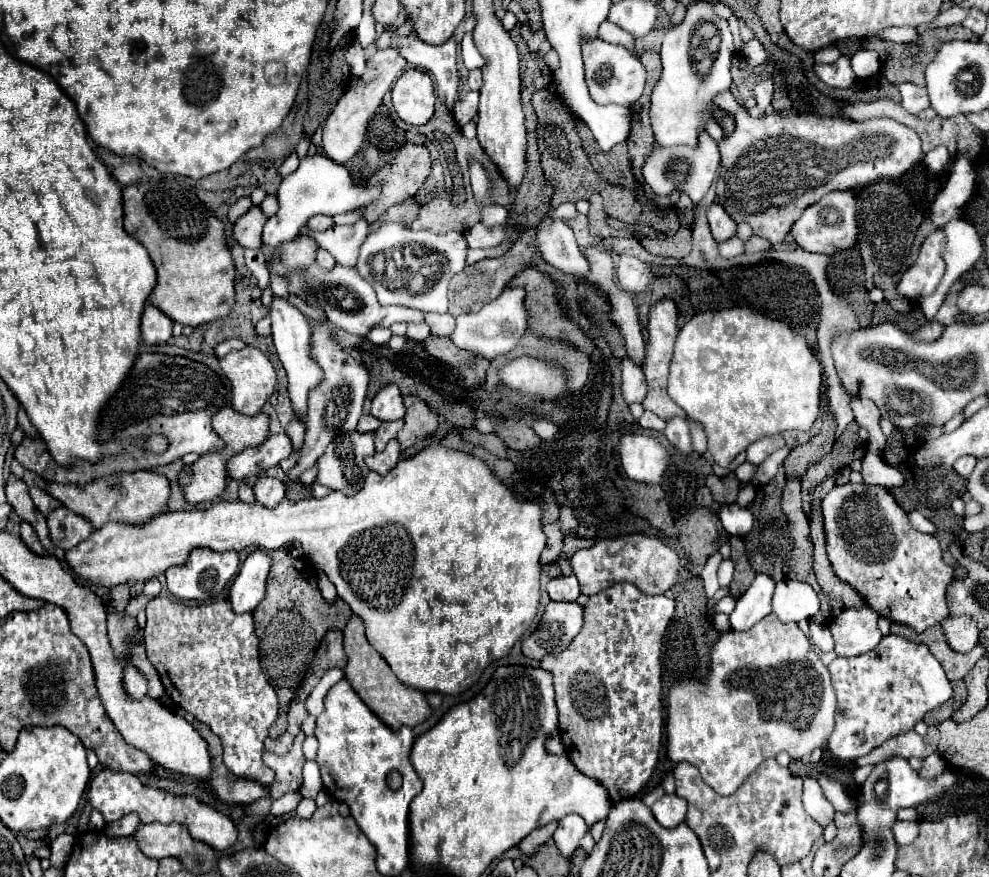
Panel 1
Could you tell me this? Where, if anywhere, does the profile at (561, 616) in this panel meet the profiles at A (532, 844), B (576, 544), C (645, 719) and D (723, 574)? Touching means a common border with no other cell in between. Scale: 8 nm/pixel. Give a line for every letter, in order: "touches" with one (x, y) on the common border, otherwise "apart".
A: apart
B: apart
C: touches (572, 638)
D: apart

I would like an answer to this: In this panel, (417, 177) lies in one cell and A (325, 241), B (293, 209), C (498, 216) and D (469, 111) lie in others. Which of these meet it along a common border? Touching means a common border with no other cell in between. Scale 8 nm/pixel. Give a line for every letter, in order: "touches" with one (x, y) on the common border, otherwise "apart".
A: touches (367, 222)
B: touches (377, 195)
C: apart
D: apart

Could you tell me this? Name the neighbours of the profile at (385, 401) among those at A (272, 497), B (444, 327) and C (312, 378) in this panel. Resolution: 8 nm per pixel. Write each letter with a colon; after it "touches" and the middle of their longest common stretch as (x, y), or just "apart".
A: apart
B: apart
C: apart

